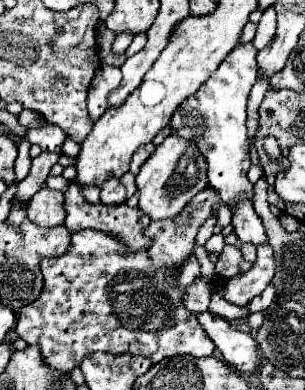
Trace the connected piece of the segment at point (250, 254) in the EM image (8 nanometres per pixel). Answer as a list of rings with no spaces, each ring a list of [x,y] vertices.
[[[230,234],[230,236],[232,236],[232,242],[228,242],[228,244],[238,246],[238,250],[242,252],[242,258],[244,258],[244,260],[248,260],[248,262],[256,262],[256,248],[254,248],[254,246],[250,246],[250,244],[240,242],[238,238],[234,238],[234,234]]]

